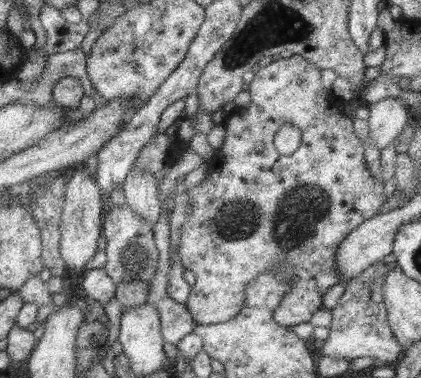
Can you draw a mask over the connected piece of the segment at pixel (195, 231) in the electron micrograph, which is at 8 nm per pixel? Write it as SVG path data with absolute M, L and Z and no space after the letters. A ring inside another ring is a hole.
M292 54L287 59L276 57L269 64L257 70L248 85L250 103L243 108L238 108L237 114L227 118L227 121L223 123L225 127L224 141L219 149L214 150L208 162L205 179L198 186L193 186L184 191L184 194L188 197L188 210L190 214L181 224L179 246L176 249L176 254L178 255L180 266L195 274L195 283L190 287L185 306L198 326L220 324L228 322L229 319L235 317L239 313L239 309L241 309L243 289L247 285L246 281L255 279L263 272L272 272L273 265L278 264L278 262L288 262L290 266L293 266L294 279L293 282L289 282L289 290L285 290L285 296L281 298L281 302L277 302L277 308L273 310L271 317L273 317L276 324L285 328L293 328L294 325L307 323L309 318L311 318L311 314L322 307L321 296L323 296L325 290L339 282L337 270L335 270L338 244L357 226L360 226L374 215L378 215L378 211L384 204L384 184L381 181L377 181L369 173L367 167L365 167L363 145L355 132L353 132L353 127L351 127L352 118L342 113L342 101L338 97L332 96L330 91L324 90L320 78L320 69L297 54ZM287 123L301 129L301 142L290 155L283 156L276 151L273 137L280 125Z

